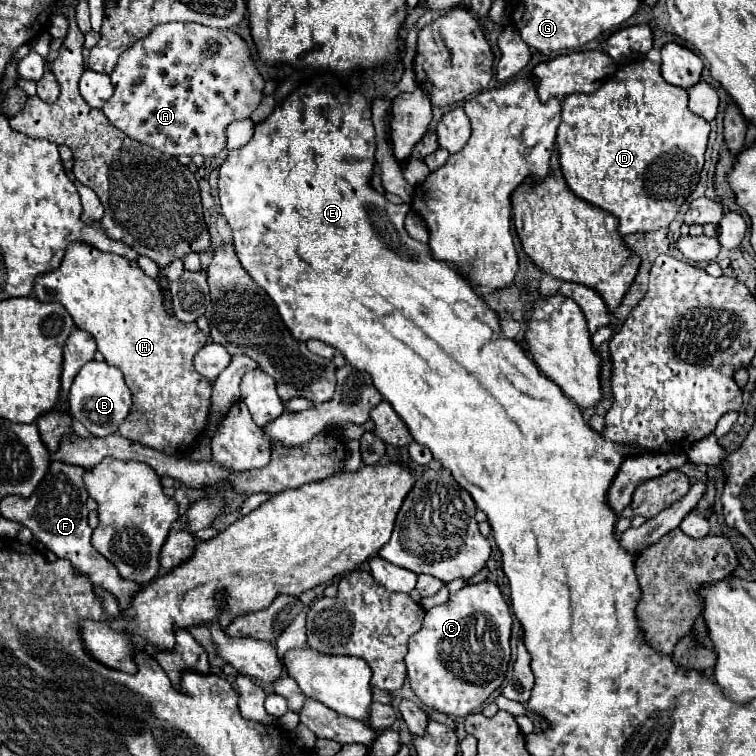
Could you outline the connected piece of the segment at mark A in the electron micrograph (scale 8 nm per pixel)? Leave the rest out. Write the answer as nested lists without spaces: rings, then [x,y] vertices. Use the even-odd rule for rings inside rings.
[[[163,23],[147,39],[133,43],[111,73],[115,93],[105,103],[107,119],[131,139],[151,145],[167,155],[217,155],[227,145],[225,129],[229,123],[249,119],[263,99],[263,77],[251,61],[247,43],[233,31],[211,29],[199,23]]]

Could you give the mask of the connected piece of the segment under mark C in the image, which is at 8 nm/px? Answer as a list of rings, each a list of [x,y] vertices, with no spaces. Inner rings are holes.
[[[493,581],[465,585],[463,589],[453,593],[447,603],[429,609],[425,613],[423,627],[415,635],[411,635],[409,651],[405,655],[407,677],[419,703],[429,705],[449,717],[467,717],[469,713],[477,711],[505,679],[507,665],[511,659],[511,649],[509,649],[511,623],[513,619],[509,607],[499,587]]]

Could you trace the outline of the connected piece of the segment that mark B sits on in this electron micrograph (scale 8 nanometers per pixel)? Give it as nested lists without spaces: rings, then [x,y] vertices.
[[[89,361],[83,365],[83,369],[77,373],[73,385],[71,385],[71,395],[69,395],[69,407],[71,415],[79,419],[89,433],[97,437],[105,437],[115,433],[123,423],[123,419],[129,415],[131,409],[131,391],[125,385],[123,373],[105,361]]]

